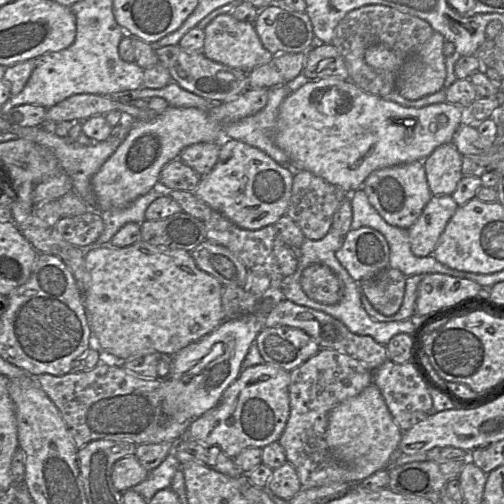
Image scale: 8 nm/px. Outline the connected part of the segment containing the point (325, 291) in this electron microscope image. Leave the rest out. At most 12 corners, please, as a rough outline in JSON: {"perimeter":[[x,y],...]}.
{"perimeter":[[311,264],[300,285],[309,298],[337,304],[342,281],[328,266]]}

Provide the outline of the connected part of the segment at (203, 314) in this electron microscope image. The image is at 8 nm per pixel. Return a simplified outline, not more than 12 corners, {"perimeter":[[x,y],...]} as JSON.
{"perimeter":[[184,249],[85,250],[94,345],[174,355],[224,320]]}

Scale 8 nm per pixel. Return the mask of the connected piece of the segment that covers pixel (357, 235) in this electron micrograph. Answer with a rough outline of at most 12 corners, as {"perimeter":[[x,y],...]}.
{"perimeter":[[370,227],[350,231],[336,252],[356,282],[389,267],[385,237]]}

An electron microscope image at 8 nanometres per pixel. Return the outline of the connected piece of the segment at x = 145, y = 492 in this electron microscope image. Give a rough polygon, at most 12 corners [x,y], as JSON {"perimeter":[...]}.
{"perimeter":[[170,452],[132,489],[149,503],[171,486],[179,461]]}

